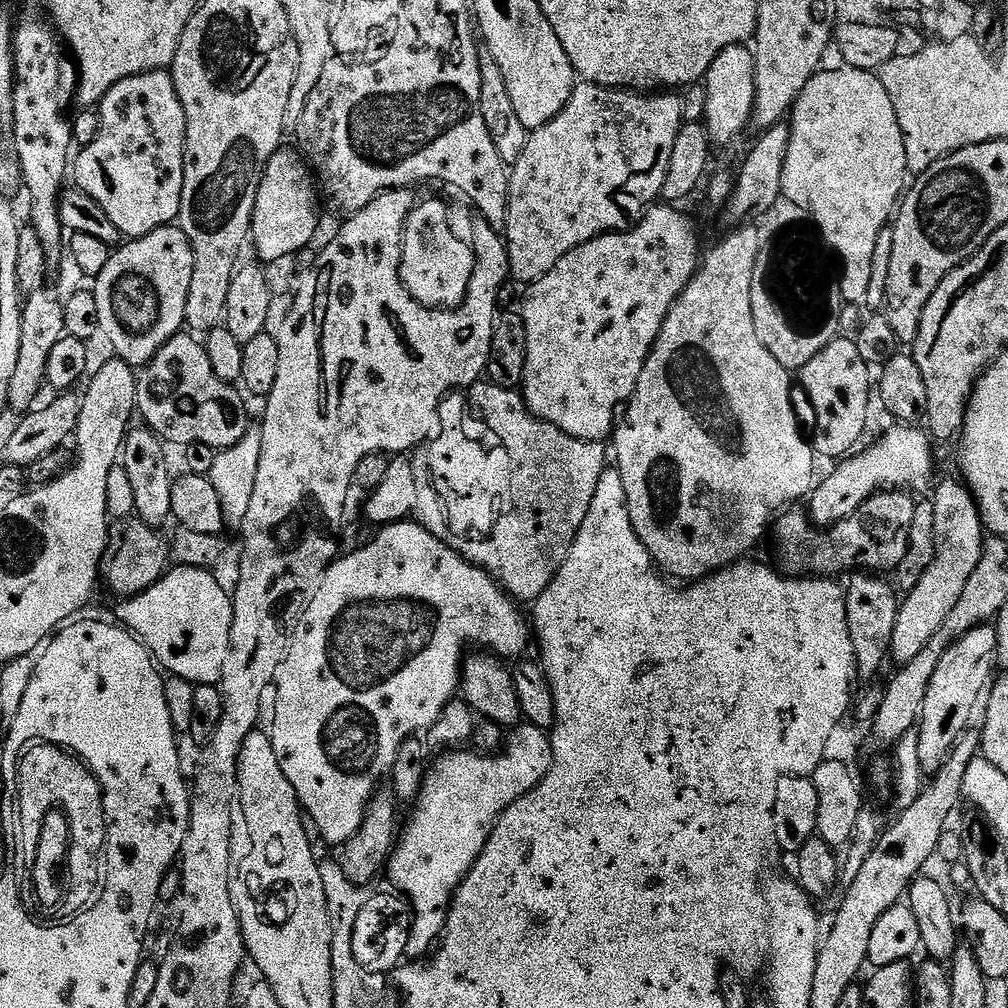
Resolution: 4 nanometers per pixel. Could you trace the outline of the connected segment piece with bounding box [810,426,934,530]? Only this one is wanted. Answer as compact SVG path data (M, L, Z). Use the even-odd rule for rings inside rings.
M920 426L892 427L896 428L890 429L873 448L841 459L837 463L840 465L812 489L810 519L817 528L827 530L833 524L850 518L872 496L889 490L920 488L931 478L934 444L929 433Z

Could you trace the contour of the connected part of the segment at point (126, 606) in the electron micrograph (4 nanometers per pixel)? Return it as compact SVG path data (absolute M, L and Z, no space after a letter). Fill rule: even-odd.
M169 567L164 577L144 592L125 599L116 608L115 619L127 631L135 634L140 643L152 653L153 661L165 673L188 680L192 685L219 685L222 670L226 666L226 654L230 654L230 630L234 626L232 596L212 577L207 568Z

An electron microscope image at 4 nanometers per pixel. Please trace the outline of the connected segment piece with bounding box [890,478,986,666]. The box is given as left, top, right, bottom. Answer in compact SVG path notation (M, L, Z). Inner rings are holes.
M963 479L944 480L936 488L936 497L931 497L934 506L934 562L926 566L926 574L904 597L894 622L894 634L890 649L891 663L903 666L913 661L925 649L934 634L938 633L950 612L958 604L966 582L978 567L983 556L986 529L980 518L980 508L972 497Z

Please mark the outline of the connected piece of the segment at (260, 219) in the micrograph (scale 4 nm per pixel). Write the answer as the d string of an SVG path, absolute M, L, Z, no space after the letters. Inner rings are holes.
M282 146L270 158L262 182L258 186L258 198L254 202L250 240L253 245L256 243L256 252L261 256L259 259L267 262L274 258L286 258L286 254L303 253L304 247L315 238L316 227L320 224L320 216L316 213L316 204L318 208L318 184L307 160L295 147Z

